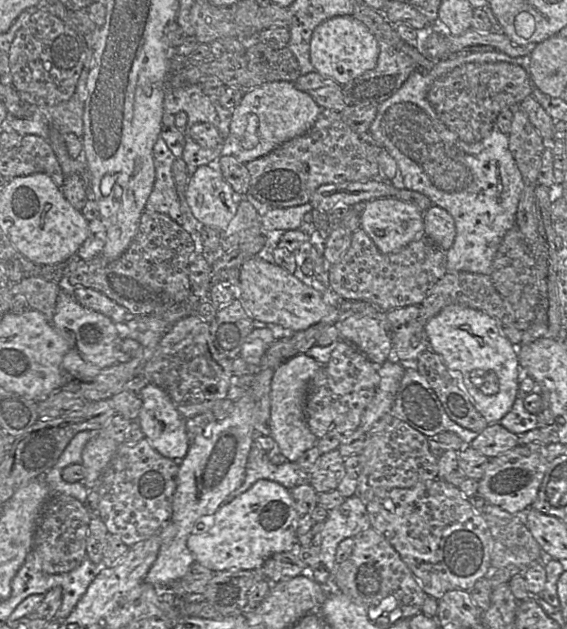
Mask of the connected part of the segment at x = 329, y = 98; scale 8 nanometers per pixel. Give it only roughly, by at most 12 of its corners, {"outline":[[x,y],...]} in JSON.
{"outline":[[316,71],[294,85],[321,108],[340,113],[349,107],[342,86]]}

